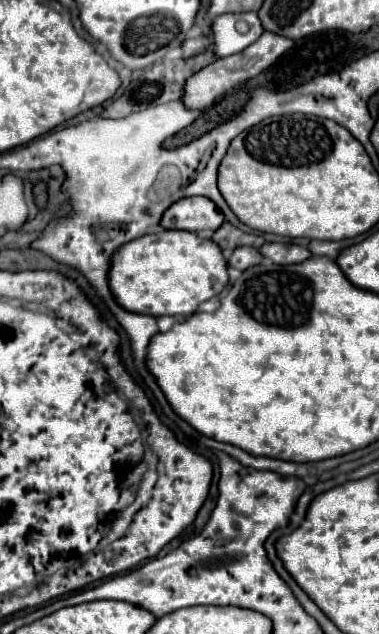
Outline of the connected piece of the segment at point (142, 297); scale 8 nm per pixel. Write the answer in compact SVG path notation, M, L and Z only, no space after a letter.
M161 231L125 243L115 255L109 271L113 295L127 311L159 315L193 315L197 307L219 295L229 285L227 259L221 247L187 231Z

